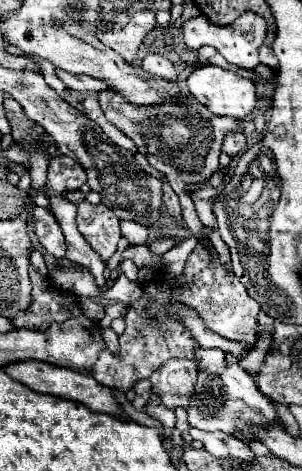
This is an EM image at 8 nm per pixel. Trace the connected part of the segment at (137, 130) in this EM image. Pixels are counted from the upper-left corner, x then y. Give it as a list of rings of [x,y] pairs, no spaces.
[[[103,90],[99,92],[99,104],[107,120],[137,144],[139,152],[169,180],[169,186],[181,200],[185,196],[185,184],[207,182],[211,174],[219,170],[223,138],[245,130],[241,120],[215,116],[209,108],[203,108],[203,104],[197,104],[197,100],[191,100],[189,96],[187,108],[179,108],[179,104],[163,104],[163,108],[131,108],[119,94]]]

